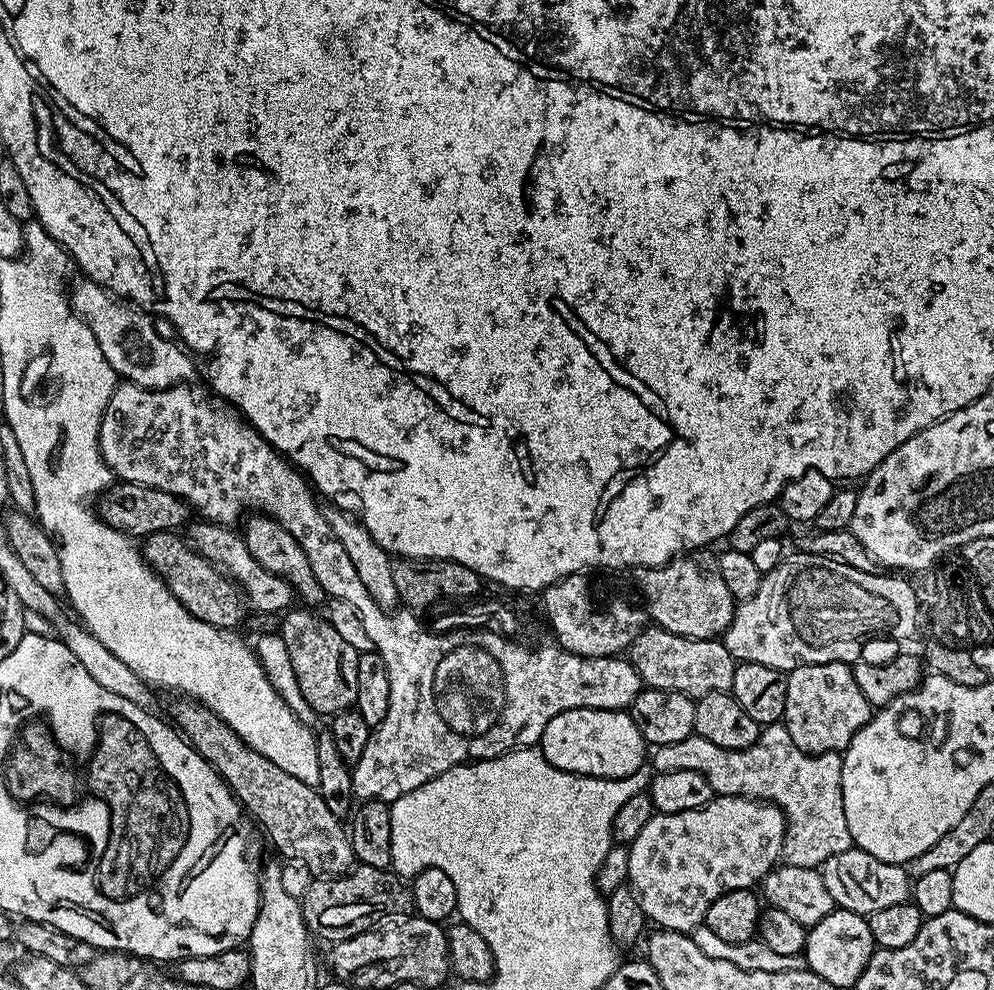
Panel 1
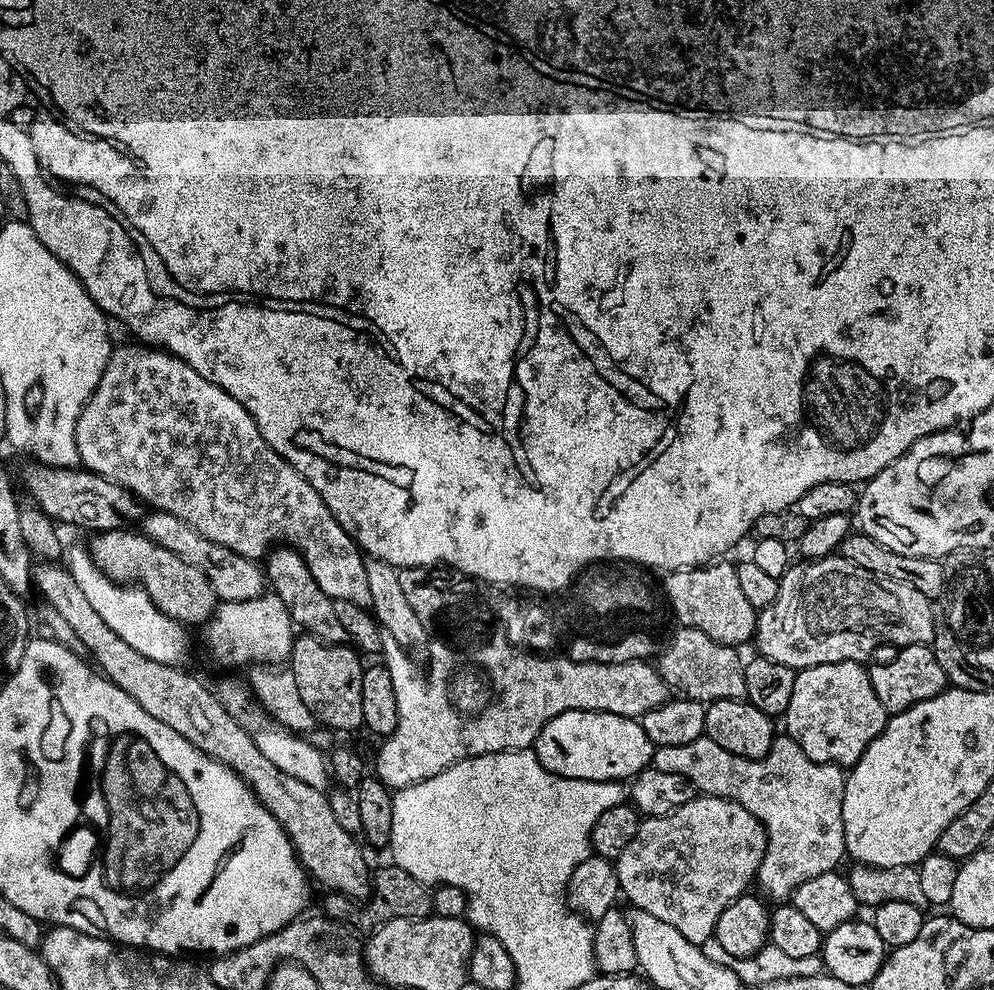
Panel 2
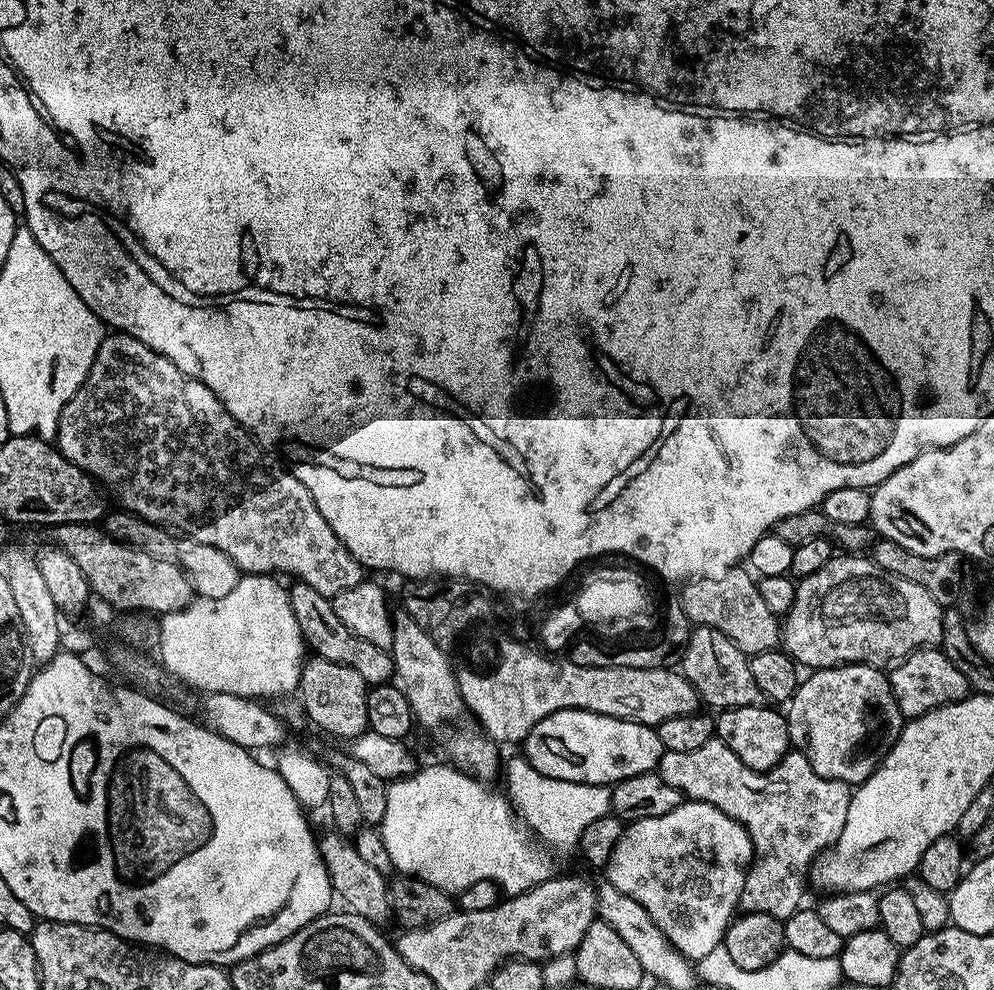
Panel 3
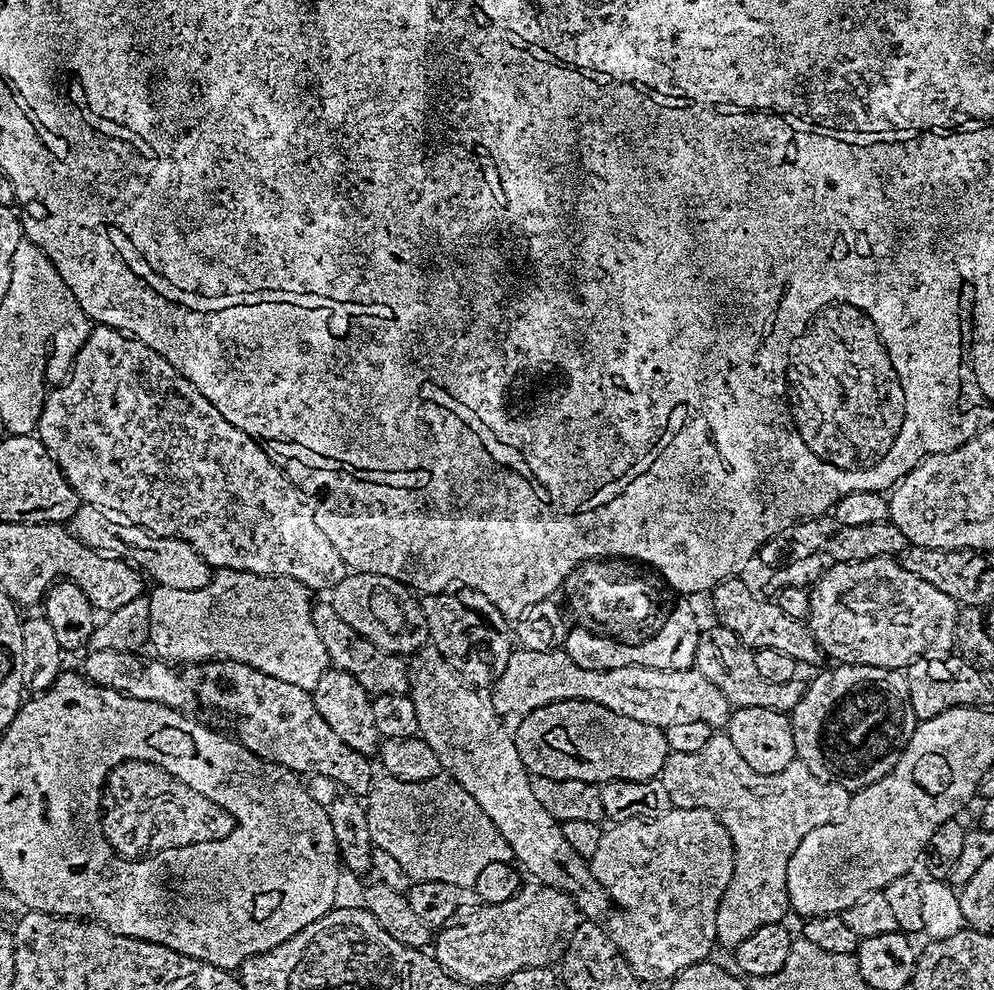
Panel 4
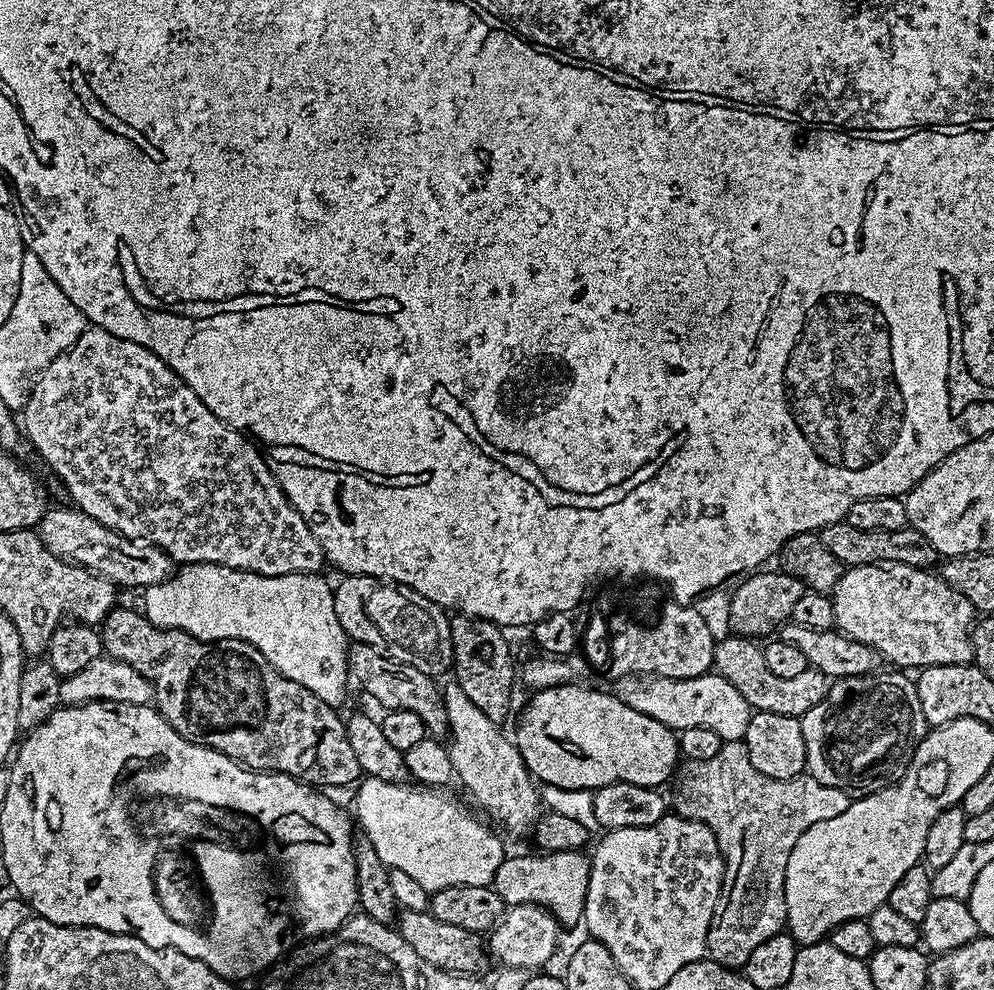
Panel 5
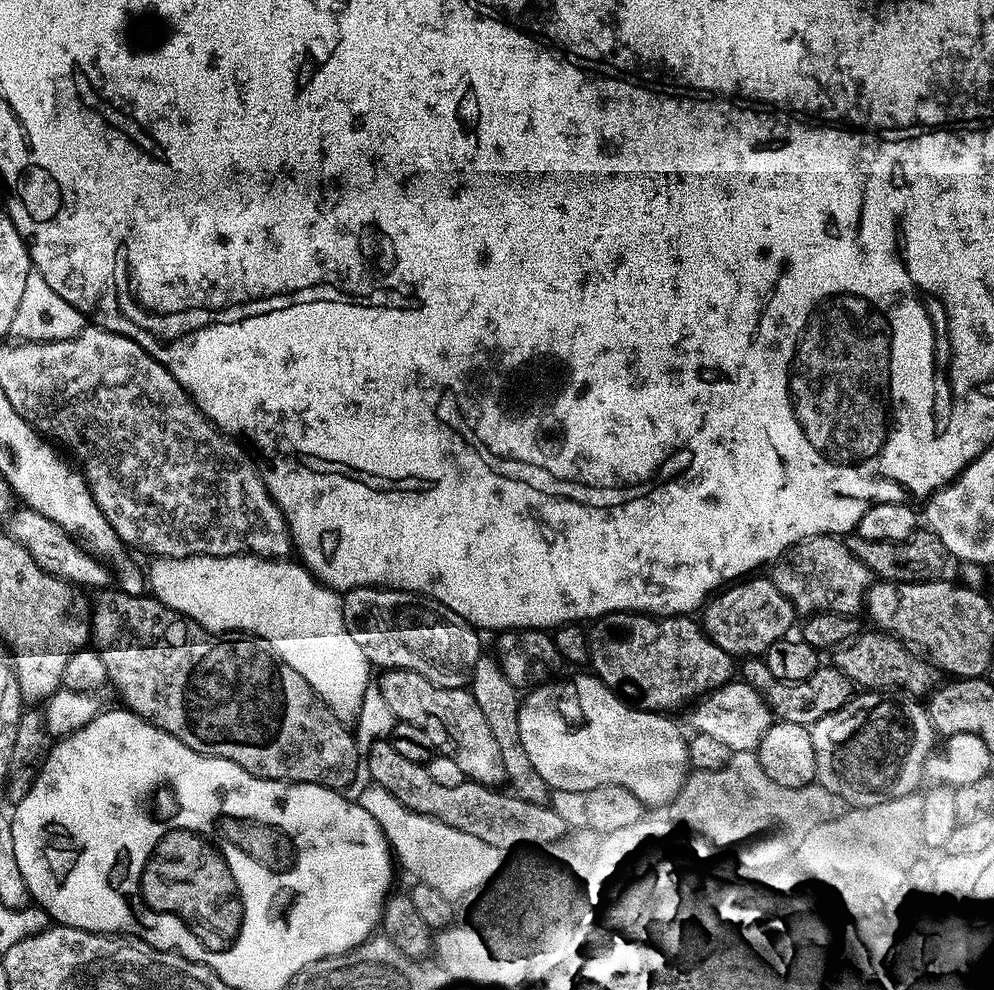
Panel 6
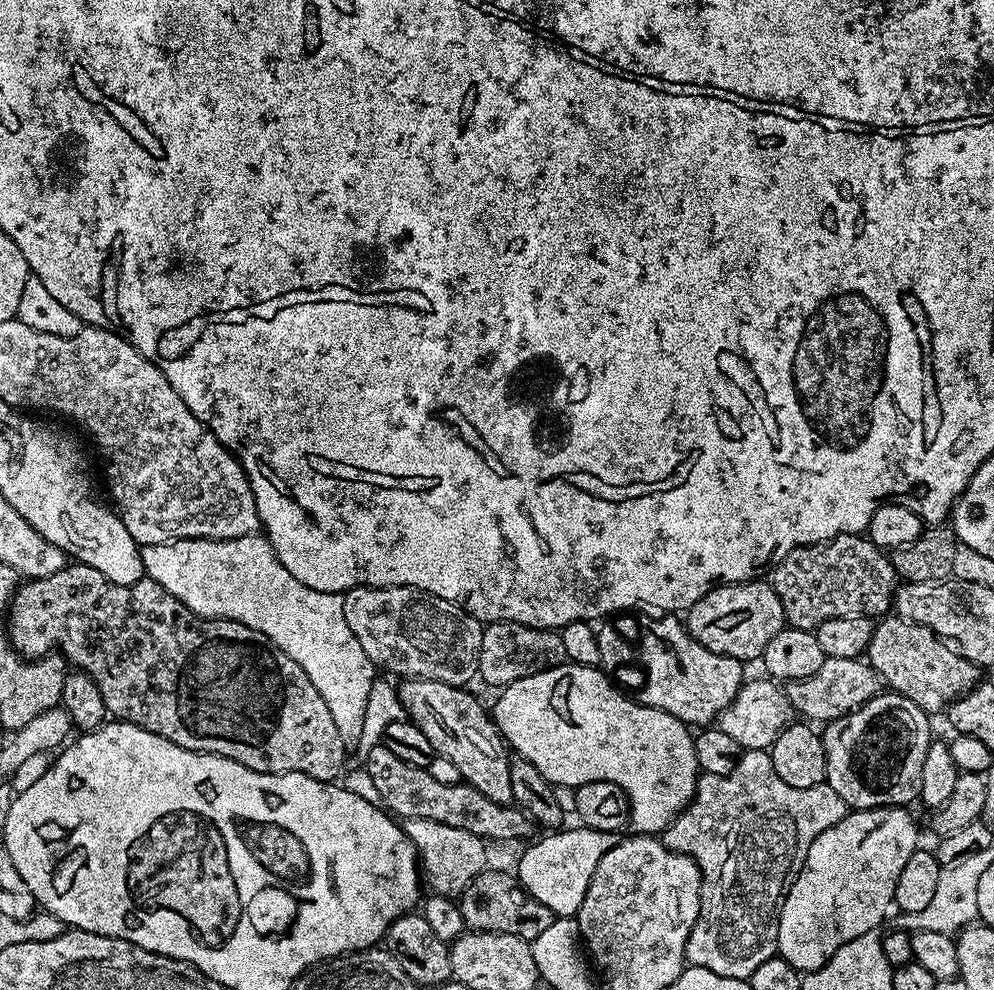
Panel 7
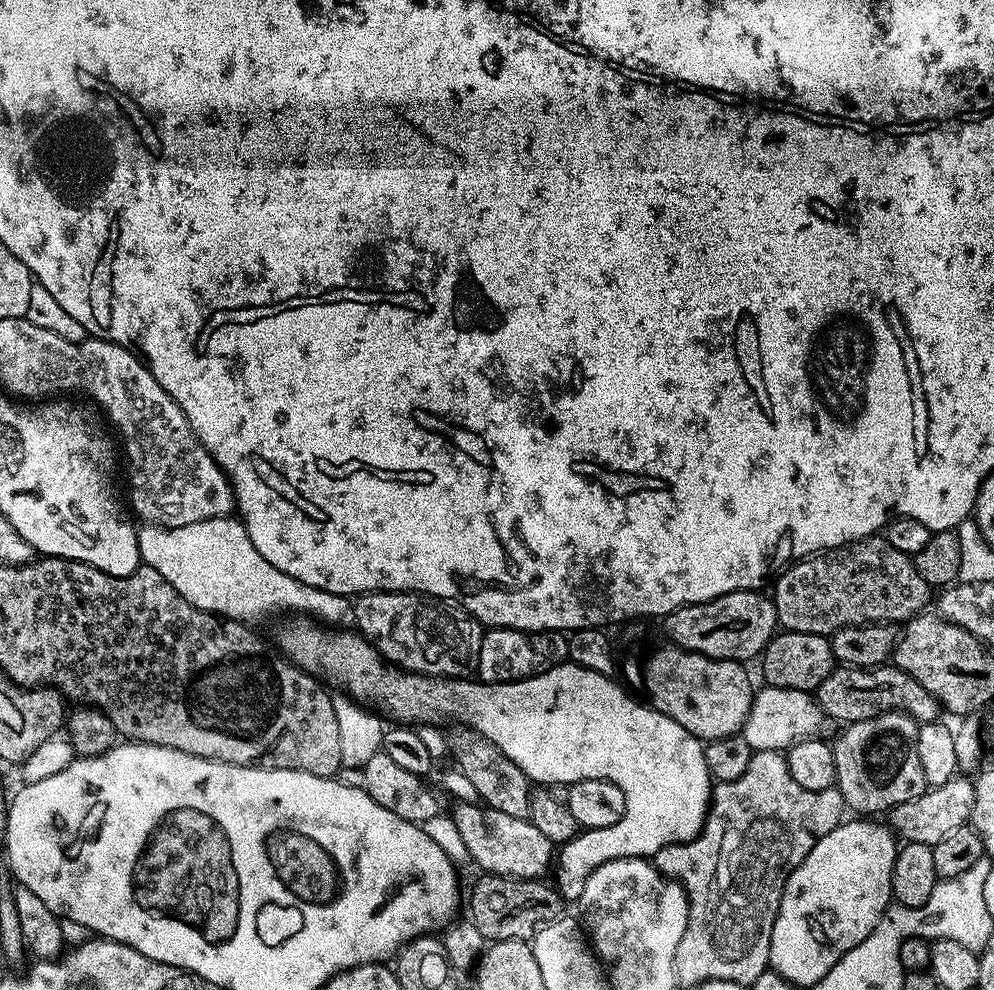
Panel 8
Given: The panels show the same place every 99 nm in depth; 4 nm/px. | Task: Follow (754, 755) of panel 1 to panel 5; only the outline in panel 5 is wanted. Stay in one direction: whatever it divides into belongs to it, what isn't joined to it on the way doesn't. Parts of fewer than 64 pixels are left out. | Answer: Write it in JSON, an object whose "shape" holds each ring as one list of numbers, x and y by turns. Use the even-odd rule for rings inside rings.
{"shape":[[743,740,723,741,718,754,714,754,714,758,704,759,703,762,684,760,670,781,671,788,671,811,681,816,683,820,693,820,706,825,714,834,720,856,724,859,724,882,720,886,720,904,728,907,732,913,718,910,712,915,708,931,711,959,722,965,743,965,748,959,748,949,758,943,758,937,773,936,785,927,788,911,784,901,784,871,786,862,790,862,790,850,794,850,798,838,802,838,802,834,806,834,810,826,826,822,830,818,838,818,838,814,842,814,842,810,848,808,849,793,834,786,826,786,807,774,789,780,766,778,766,774,754,770,754,762,750,762,750,754],[724,936,728,940,733,939,732,944,736,948,728,948]]}

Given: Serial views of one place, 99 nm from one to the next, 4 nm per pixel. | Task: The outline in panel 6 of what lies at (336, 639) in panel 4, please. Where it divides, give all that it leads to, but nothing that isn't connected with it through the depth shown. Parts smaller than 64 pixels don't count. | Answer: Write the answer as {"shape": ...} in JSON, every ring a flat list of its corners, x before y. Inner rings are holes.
{"shape":[[389,668,379,675,380,696,399,723,418,726,439,755,458,762,458,770,462,770,467,779,489,786,505,783,500,747,494,734,490,734,486,717,467,687,443,688,430,682,422,673,405,668]]}

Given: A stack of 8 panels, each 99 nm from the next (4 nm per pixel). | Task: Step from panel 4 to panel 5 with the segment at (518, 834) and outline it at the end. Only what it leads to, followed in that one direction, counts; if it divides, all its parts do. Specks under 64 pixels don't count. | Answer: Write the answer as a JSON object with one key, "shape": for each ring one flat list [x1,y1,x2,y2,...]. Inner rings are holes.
{"shape":[[449,682,442,688,442,703,448,719,447,735,452,735,452,741,447,741,446,747,450,754,452,770,457,781,468,787,470,795,474,796,508,832,531,833,536,827,536,821,542,815,542,801,538,791,537,781,524,764,522,754,515,743,503,736,501,725,494,723,466,694,462,694,462,686]]}

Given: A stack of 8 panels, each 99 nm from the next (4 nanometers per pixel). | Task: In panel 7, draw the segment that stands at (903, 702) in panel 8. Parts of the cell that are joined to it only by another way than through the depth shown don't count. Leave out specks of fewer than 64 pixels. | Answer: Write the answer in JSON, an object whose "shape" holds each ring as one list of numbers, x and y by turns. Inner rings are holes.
{"shape":[[825,658,818,666,818,674,810,678,791,681,787,685,788,701,792,704,793,713,800,712,805,721,827,722,837,720,854,710,858,710,870,698,879,696,882,691,880,675,871,664,860,658]]}

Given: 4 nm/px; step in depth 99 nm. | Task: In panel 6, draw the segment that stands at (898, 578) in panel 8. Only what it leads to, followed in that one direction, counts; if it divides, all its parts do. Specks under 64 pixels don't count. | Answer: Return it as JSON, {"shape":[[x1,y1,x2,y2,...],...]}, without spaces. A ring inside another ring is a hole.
{"shape":[[812,536,808,540,801,540,799,543,792,545,779,557,775,564,771,567,772,573,770,573,770,579,773,584,778,586,778,590,783,594,784,597,792,601,792,607,797,612,797,615,807,618,811,615,817,614,817,612,834,612,842,613,844,615,855,615,856,611,861,611,861,608,865,605,867,599,867,592,871,588,874,582,874,575,870,571,867,564,860,559,859,556,853,554,853,552,848,548,847,543,841,538,836,536]]}

